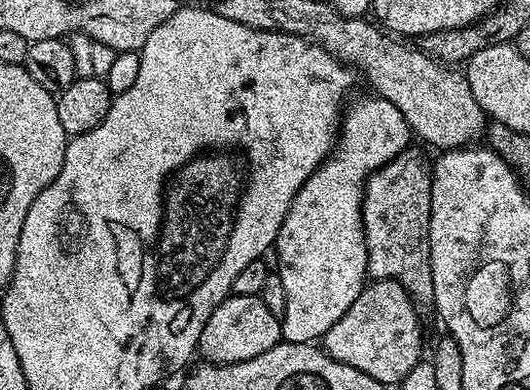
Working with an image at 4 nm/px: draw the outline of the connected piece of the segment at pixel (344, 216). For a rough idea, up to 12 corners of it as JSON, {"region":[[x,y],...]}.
{"region":[[348,104],[277,234],[286,343],[324,340],[369,275],[365,182],[407,117]]}

